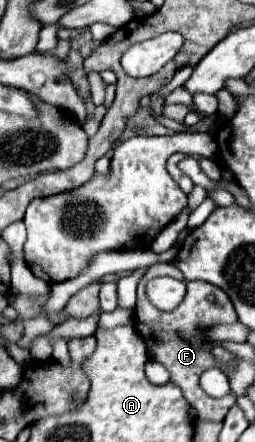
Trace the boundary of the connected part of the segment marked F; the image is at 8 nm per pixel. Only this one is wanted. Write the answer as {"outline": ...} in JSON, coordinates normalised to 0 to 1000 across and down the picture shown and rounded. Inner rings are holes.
{"outline":[[[604,597],[580,606],[580,615],[565,620],[565,629],[541,643],[541,692],[525,697],[525,738],[541,742],[541,751],[557,756],[565,774],[573,774],[573,792],[580,792],[580,810],[604,819],[643,824],[667,846],[675,846],[675,864],[698,869],[722,887],[722,900],[769,923],[769,937],[784,950],[824,950],[824,955],[871,955],[894,937],[894,928],[925,914],[925,896],[902,887],[871,900],[824,900],[776,869],[784,846],[816,833],[863,828],[871,842],[902,842],[925,824],[925,814],[910,814],[894,828],[886,824],[855,824],[855,814],[831,805],[831,783],[824,769],[800,760],[800,747],[855,738],[855,733],[918,733],[933,729],[918,688],[902,683],[902,674],[886,670],[886,661],[839,643],[816,638],[729,638],[729,674],[714,679],[714,688],[698,697],[682,697],[675,706],[643,706],[620,701],[612,692],[596,692],[573,674],[565,647],[580,633],[612,629],[612,624],[675,624],[698,633],[722,633],[714,615],[698,615],[698,606],[682,606],[675,597]],[[580,751],[596,756],[612,787],[580,787]]]}

